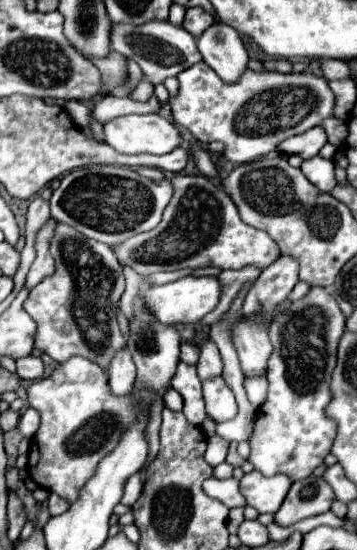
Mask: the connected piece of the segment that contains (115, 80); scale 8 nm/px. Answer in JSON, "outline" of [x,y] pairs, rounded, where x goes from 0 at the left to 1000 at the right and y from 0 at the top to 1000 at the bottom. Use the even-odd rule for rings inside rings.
{"outline":[[[311,95],[294,105],[255,105],[255,113],[283,127],[283,142],[294,149],[294,156],[283,160],[283,175],[339,156],[339,149],[356,142],[356,105],[328,95]]]}

